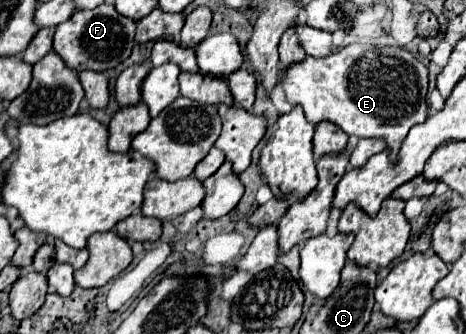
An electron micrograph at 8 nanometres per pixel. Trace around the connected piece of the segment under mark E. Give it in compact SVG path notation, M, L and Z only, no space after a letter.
M350 44L324 58L308 56L300 64L294 64L290 72L282 72L282 86L288 102L292 106L302 106L310 124L320 124L326 120L336 124L348 136L382 138L386 140L386 150L390 150L394 156L398 154L408 130L416 124L416 120L426 120L428 68L408 50L398 46Z

